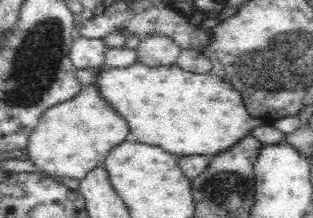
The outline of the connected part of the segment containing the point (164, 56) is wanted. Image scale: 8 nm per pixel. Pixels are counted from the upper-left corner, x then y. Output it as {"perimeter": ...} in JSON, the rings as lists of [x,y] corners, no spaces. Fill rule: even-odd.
{"perimeter":[[[149,33],[140,38],[135,48],[137,60],[147,66],[169,66],[176,64],[181,47],[174,39],[160,33]]]}

